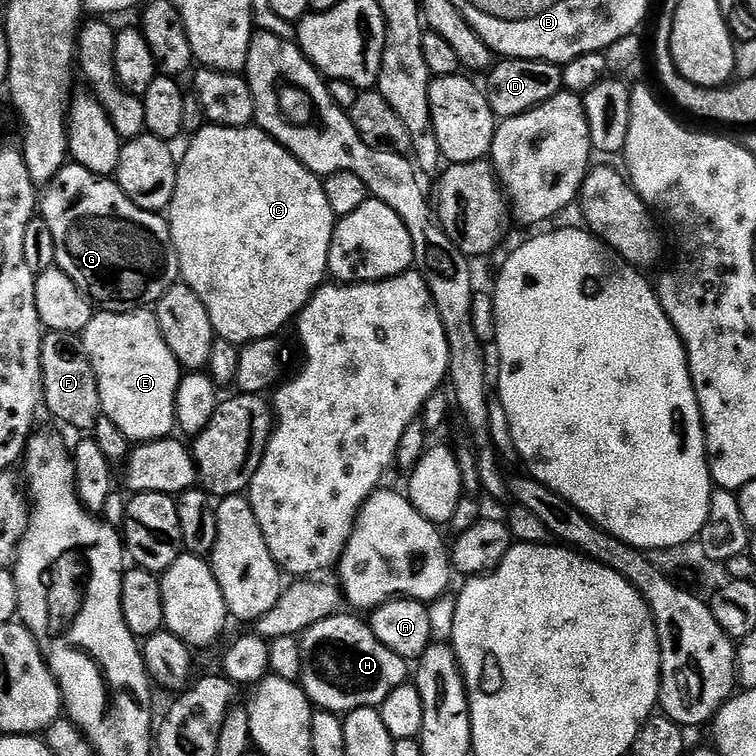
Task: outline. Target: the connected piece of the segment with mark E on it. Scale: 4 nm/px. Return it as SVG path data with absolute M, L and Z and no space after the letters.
M97 311L82 333L100 391L100 411L136 444L167 440L177 427L176 395L182 369L174 358L155 311Z

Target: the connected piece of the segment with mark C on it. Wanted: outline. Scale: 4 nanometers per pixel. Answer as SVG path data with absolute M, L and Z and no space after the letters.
M205 126L191 137L192 145L185 150L176 169L176 189L174 198L166 210L168 229L174 242L174 250L180 259L180 280L187 284L198 298L202 298L202 306L206 306L206 314L210 314L212 331L217 337L231 344L243 346L253 344L256 340L275 337L288 323L295 321L300 311L308 305L317 288L325 283L328 271L328 255L332 245L332 235L336 229L338 217L332 212L327 202L325 181L305 166L297 156L288 151L273 136L268 135L259 126L241 128L225 128Z

